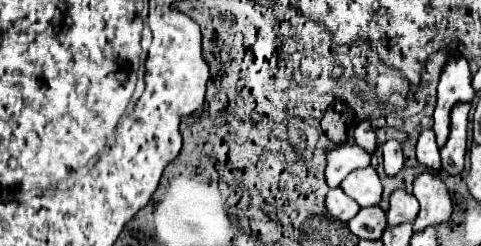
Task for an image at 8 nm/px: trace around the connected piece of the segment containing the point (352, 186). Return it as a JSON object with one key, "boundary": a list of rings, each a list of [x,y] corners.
{"boundary":[[[369,165],[365,169],[355,169],[345,177],[341,183],[341,189],[353,197],[361,207],[373,207],[379,205],[383,199],[383,185],[377,175],[377,171]]]}

